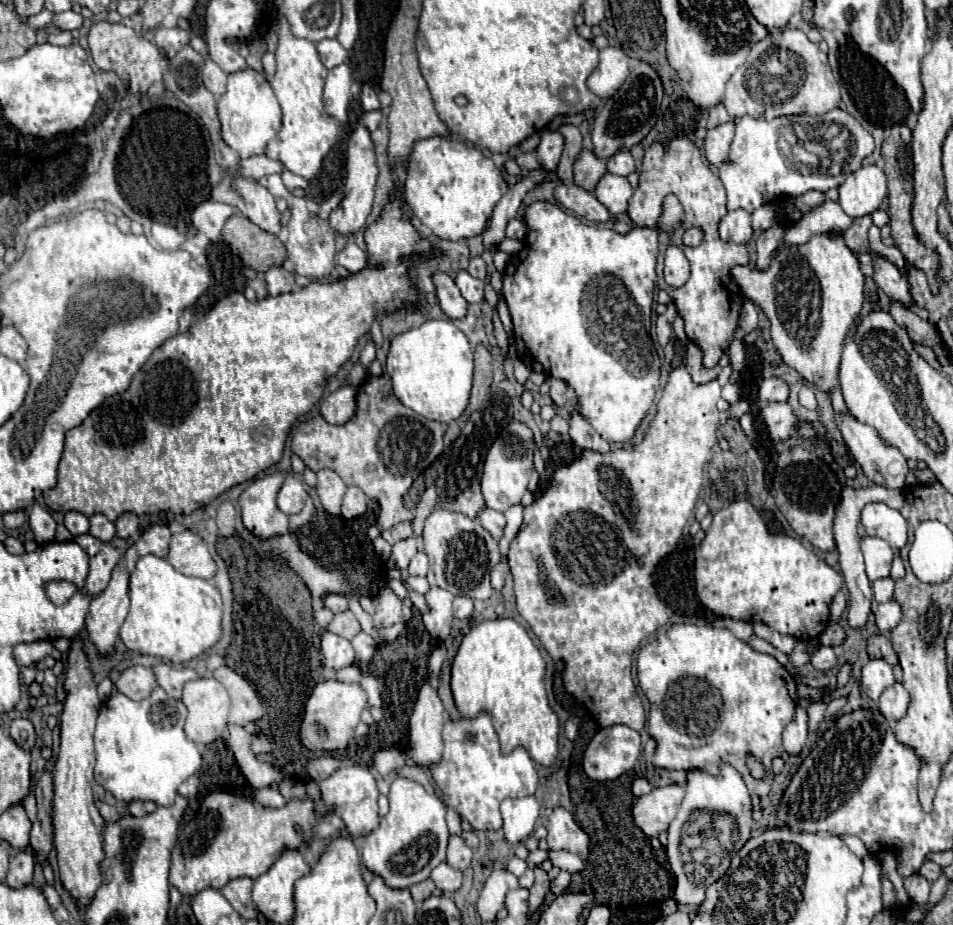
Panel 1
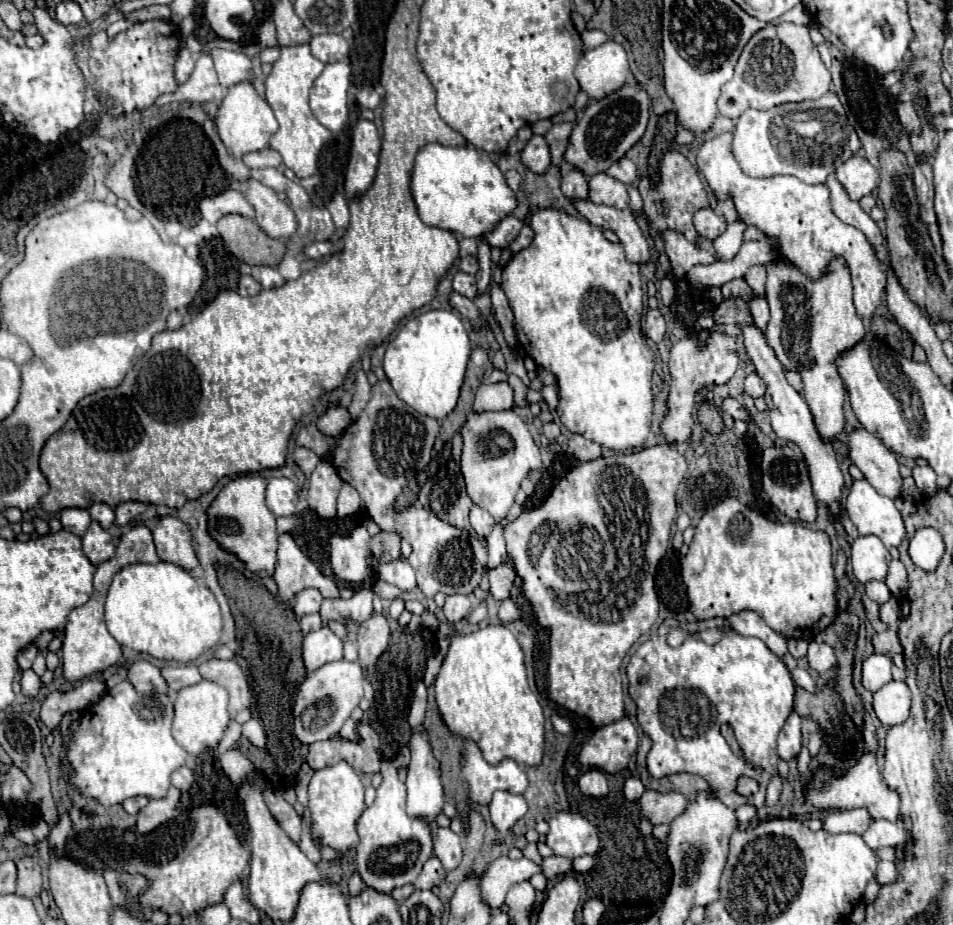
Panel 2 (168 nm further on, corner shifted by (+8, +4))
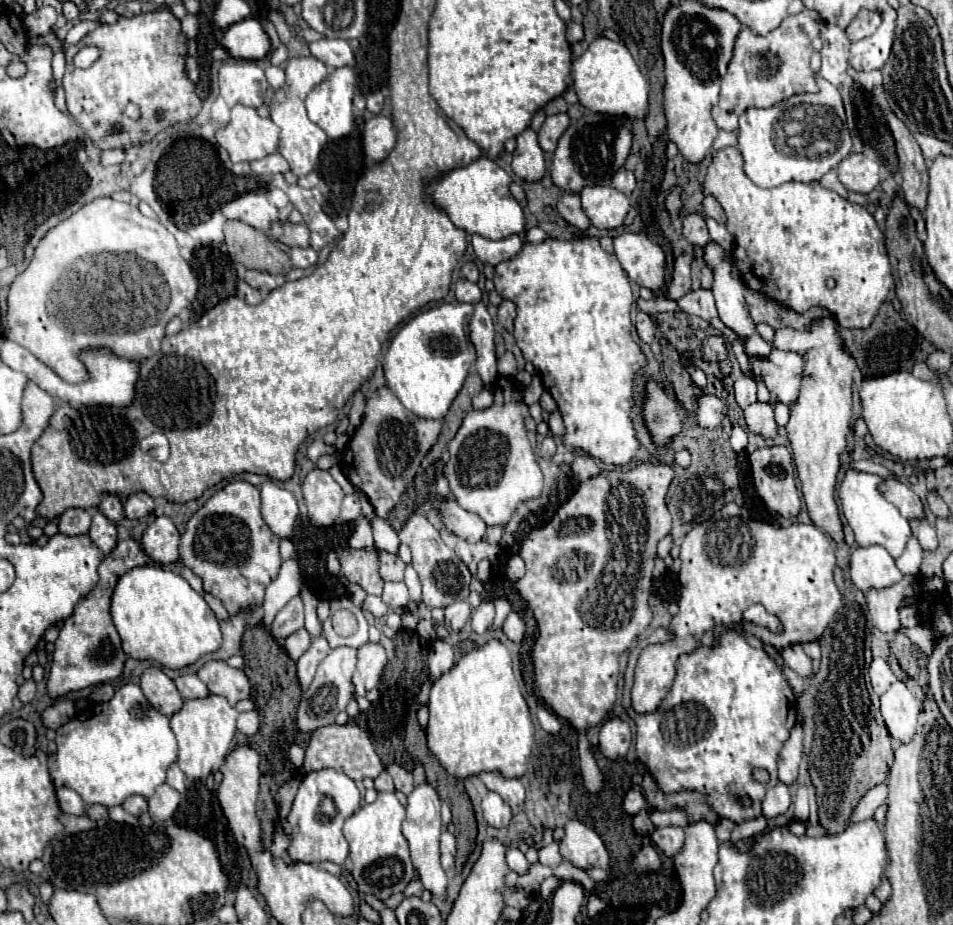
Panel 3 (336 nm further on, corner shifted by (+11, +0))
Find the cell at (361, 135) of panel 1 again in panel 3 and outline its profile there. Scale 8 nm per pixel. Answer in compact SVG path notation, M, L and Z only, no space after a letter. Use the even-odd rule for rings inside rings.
M373 116L365 124L363 152L367 162L381 162L397 144L397 128L389 116Z

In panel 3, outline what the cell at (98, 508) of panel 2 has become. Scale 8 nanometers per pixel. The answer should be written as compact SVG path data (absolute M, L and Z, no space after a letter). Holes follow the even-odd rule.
M105 494L105 496L103 496L103 500L101 500L101 504L99 504L99 510L101 510L111 522L119 522L119 520L125 518L125 516L123 516L123 502L121 502L121 498L117 498L117 496L113 496L113 494Z

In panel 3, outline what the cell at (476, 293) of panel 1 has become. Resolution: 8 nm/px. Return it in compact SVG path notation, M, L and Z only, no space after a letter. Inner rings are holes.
M459 278L457 286L455 286L455 296L459 302L469 302L469 304L475 304L481 300L481 290L475 282L469 282L465 278Z

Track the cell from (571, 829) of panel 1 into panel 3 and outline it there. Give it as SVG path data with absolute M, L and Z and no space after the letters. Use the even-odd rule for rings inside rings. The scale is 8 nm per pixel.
M579 820L565 824L565 836L561 840L561 856L577 868L603 868L609 870L609 852L595 830L587 828Z

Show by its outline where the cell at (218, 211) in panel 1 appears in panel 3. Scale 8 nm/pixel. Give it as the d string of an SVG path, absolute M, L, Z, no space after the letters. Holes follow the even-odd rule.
M259 192L243 194L233 202L221 206L221 214L227 218L237 218L263 232L267 232L271 224L279 220L279 210Z

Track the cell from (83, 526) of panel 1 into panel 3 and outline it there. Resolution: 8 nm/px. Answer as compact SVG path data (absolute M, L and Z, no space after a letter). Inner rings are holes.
M71 508L61 514L59 518L59 532L67 536L77 536L85 534L91 524L91 512L81 510L81 508Z

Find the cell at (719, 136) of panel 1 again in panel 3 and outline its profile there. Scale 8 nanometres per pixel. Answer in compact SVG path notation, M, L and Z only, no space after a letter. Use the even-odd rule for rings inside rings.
M723 148L713 154L703 182L703 194L715 196L727 214L725 226L735 238L733 262L747 288L769 296L797 314L813 307L827 308L837 316L841 328L871 326L879 306L893 288L893 274L885 248L885 236L865 206L837 196L819 182L787 182L777 188L759 188L745 176L743 158L737 148ZM829 276L835 278L837 288L827 288Z

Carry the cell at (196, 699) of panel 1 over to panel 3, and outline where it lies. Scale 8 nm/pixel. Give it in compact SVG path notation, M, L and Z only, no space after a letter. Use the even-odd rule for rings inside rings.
M209 694L201 700L185 700L183 708L171 716L171 728L179 742L179 768L185 772L187 778L203 782L211 772L219 770L227 750L233 744L235 736L235 722L239 712L223 698Z

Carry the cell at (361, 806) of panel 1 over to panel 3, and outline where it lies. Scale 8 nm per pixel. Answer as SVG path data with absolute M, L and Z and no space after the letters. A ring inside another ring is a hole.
M323 768L317 772L309 772L295 794L291 812L281 822L281 830L291 836L291 844L287 848L287 856L291 862L307 862L319 864L331 860L335 864L343 864L349 856L349 846L343 836L343 822L359 808L361 794L351 778L339 774L331 768Z

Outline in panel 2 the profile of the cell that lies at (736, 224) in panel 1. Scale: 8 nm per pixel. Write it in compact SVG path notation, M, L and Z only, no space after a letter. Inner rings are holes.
M704 208L694 214L694 226L702 238L716 240L726 230L728 224L726 224L724 216L718 216L712 208Z

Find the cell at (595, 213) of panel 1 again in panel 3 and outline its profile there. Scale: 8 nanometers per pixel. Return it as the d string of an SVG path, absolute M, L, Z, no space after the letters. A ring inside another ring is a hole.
M629 232L617 236L613 242L615 242L615 256L621 262L623 270L629 274L629 278L639 286L659 290L663 296L667 296L667 290L665 290L665 254L663 254L661 246L651 242L645 234L629 234Z

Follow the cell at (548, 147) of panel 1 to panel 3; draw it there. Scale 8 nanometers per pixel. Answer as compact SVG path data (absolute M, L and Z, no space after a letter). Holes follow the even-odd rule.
M525 128L525 132L517 136L517 148L513 152L511 168L521 180L527 180L527 182L535 182L543 178L545 156L537 142L537 134L531 128Z

